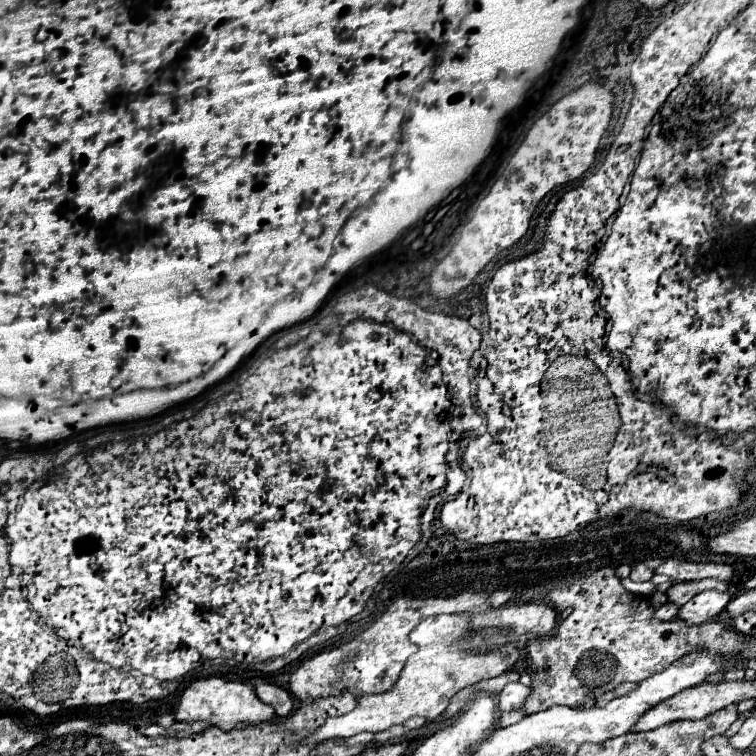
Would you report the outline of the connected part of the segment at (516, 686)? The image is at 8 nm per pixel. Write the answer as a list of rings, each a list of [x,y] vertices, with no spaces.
[[[508,683],[498,695],[498,707],[500,711],[520,709],[528,699],[528,695],[530,695],[530,689],[524,687],[522,683]]]

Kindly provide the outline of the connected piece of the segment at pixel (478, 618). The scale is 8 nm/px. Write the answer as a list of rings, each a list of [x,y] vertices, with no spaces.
[[[546,603],[504,605],[484,613],[454,613],[424,619],[410,633],[410,641],[416,643],[418,651],[408,657],[394,687],[388,693],[358,697],[358,703],[350,713],[328,717],[322,727],[298,741],[294,749],[300,745],[318,745],[326,739],[352,737],[362,731],[382,733],[394,725],[404,725],[404,721],[414,715],[422,715],[428,721],[436,719],[456,691],[474,685],[480,679],[498,677],[518,661],[516,641],[522,631],[536,631],[536,637],[550,635],[552,629],[544,629],[542,623],[552,623],[552,629],[556,625],[556,611]]]

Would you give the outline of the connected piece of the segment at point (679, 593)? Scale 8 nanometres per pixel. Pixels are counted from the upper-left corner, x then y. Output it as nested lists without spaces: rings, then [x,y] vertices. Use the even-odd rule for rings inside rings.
[[[700,579],[700,581],[686,581],[686,583],[674,583],[666,595],[668,601],[676,603],[678,607],[682,607],[684,603],[688,603],[696,593],[706,591],[706,589],[718,589],[718,591],[728,591],[730,583],[728,581],[718,581],[718,579]]]

